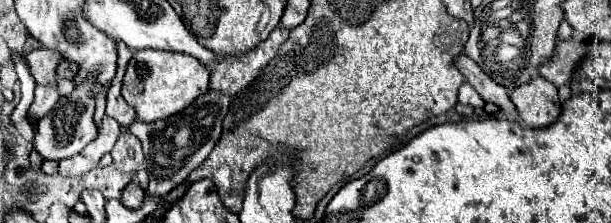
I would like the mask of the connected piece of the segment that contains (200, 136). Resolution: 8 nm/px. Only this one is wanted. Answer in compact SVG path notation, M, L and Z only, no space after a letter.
M207 91L199 99L193 101L183 113L177 113L169 119L143 123L135 121L129 131L143 143L145 153L145 169L149 173L149 195L167 195L171 189L181 185L193 169L197 169L213 151L215 143L221 137L221 123L229 111L231 97L219 95L215 91Z

